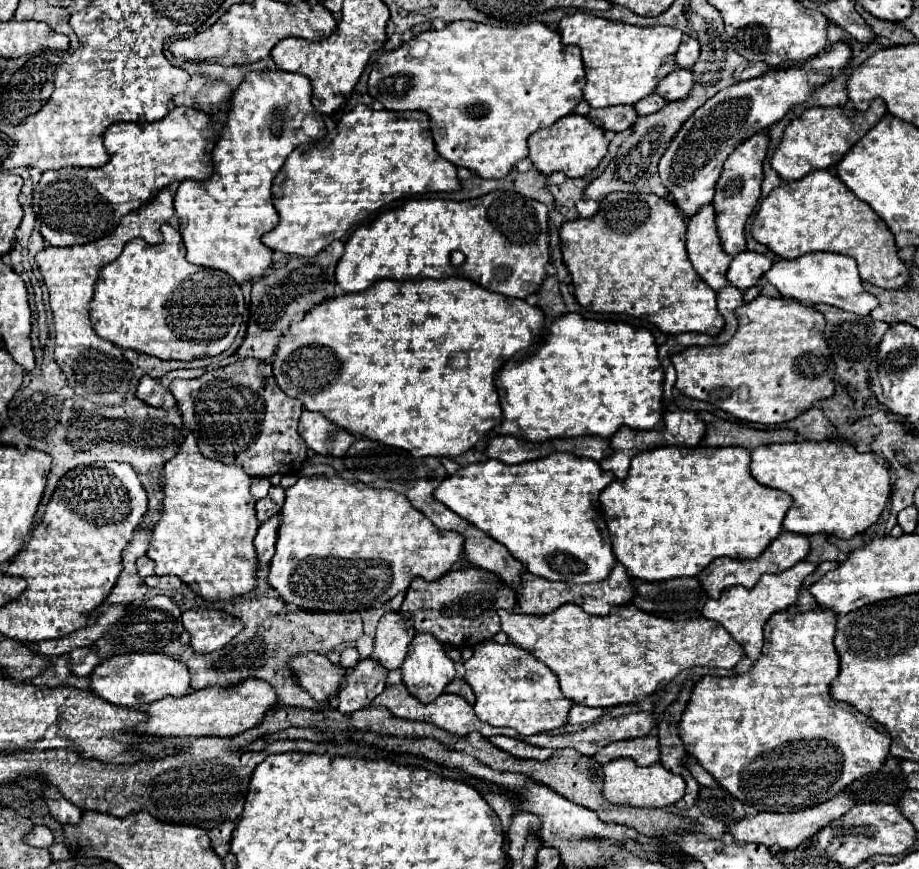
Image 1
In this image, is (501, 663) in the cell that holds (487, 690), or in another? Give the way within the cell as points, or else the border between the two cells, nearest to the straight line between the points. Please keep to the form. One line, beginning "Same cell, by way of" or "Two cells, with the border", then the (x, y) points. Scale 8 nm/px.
Same cell, by way of (490, 676)

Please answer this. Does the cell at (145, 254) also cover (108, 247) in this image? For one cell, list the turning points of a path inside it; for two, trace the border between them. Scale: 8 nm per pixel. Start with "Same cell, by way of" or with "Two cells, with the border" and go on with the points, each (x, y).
Two cells, with the border (98, 273), (104, 265), (117, 259), (122, 254), (126, 243), (134, 239), (143, 239), (147, 244), (157, 245), (163, 241), (161, 232)

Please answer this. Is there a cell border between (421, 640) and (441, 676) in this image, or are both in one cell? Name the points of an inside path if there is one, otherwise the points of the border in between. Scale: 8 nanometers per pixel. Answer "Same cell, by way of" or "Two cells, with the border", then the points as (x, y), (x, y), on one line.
Same cell, by way of (430, 640), (437, 668)

